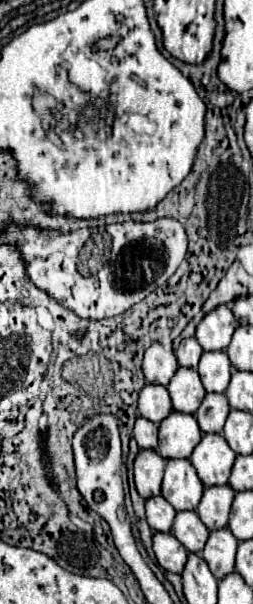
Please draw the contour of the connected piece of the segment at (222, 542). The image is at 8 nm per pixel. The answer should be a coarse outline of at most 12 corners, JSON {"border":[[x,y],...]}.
{"border":[[209,533],[201,557],[215,579],[235,571],[237,539]]}

